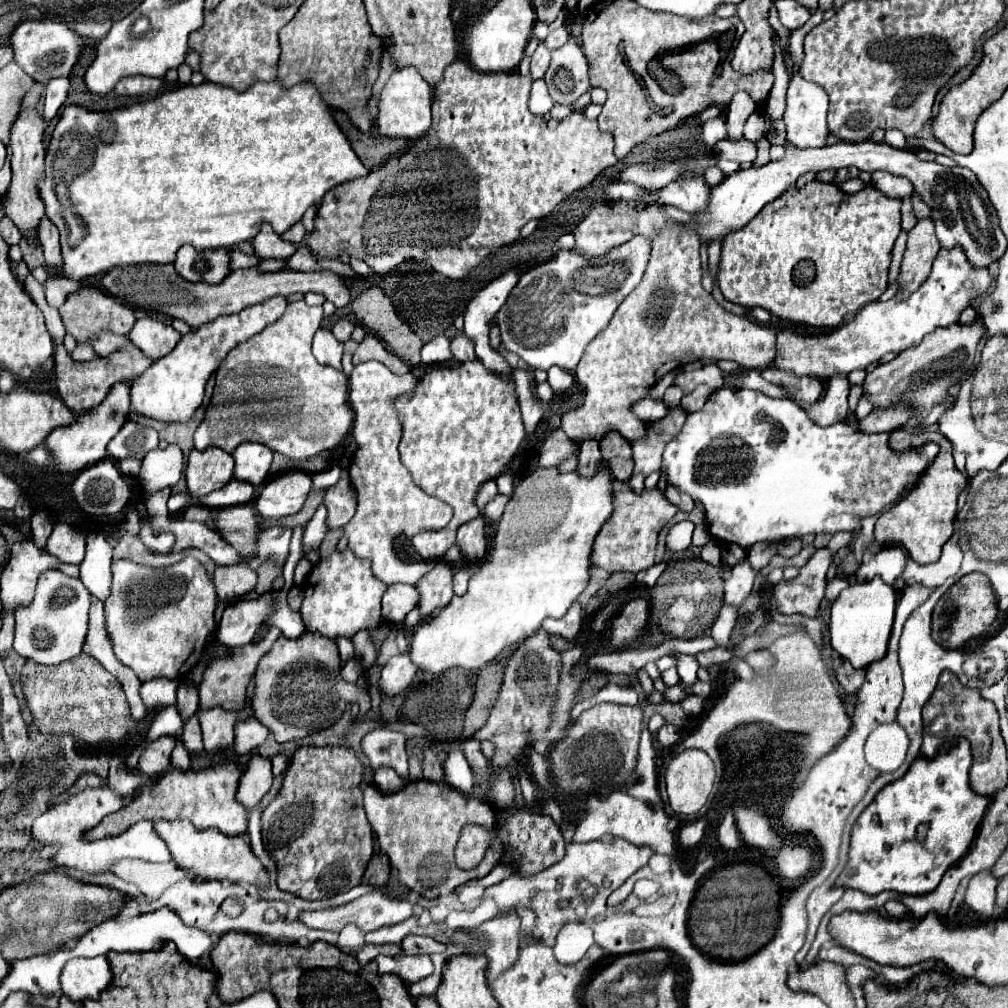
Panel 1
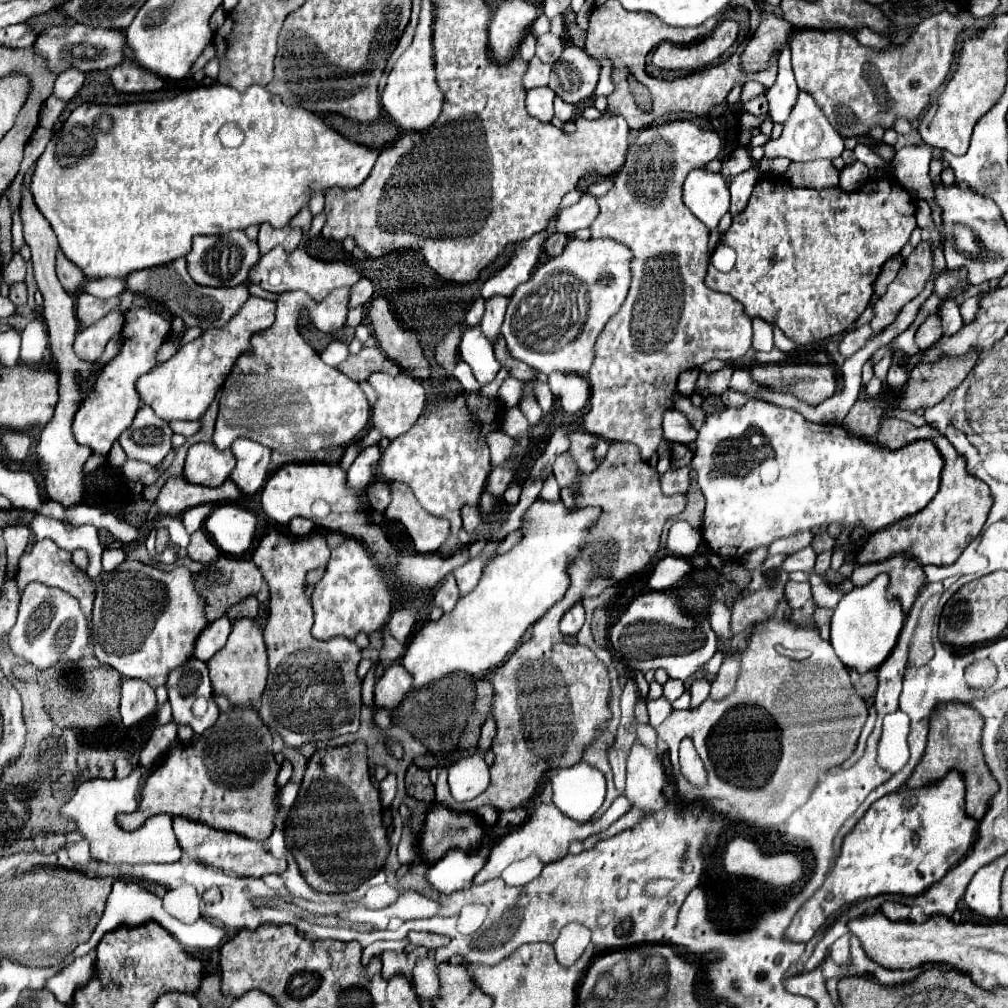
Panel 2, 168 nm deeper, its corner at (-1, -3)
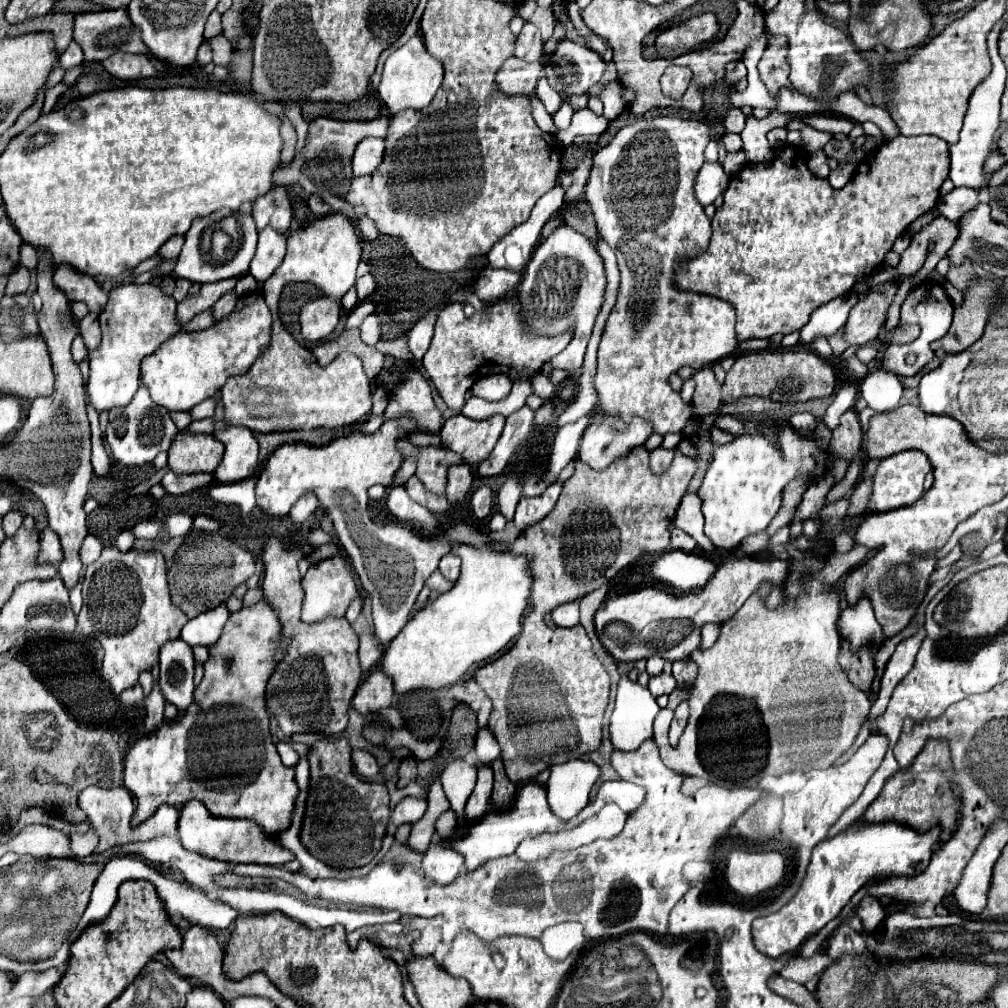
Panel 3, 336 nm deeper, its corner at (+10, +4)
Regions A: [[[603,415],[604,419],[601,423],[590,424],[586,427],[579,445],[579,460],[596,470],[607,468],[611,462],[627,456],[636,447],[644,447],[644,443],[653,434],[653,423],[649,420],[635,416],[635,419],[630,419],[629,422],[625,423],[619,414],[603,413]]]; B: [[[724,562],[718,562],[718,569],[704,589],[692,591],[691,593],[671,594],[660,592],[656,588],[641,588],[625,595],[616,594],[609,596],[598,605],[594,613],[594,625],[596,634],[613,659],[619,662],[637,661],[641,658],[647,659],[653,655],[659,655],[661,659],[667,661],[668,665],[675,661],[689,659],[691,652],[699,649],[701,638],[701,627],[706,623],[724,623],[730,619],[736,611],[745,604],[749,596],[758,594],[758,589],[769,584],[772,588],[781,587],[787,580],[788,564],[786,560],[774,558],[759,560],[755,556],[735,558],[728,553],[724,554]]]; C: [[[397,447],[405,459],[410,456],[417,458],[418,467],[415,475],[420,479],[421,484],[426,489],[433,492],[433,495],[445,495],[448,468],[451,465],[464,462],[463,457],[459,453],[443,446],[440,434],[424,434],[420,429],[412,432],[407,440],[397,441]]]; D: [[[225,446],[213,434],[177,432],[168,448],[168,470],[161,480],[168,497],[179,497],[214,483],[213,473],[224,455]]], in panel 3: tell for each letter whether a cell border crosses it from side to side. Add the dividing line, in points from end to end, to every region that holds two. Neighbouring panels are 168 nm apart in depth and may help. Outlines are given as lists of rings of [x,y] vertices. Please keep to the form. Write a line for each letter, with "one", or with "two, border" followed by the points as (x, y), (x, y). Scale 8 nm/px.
A: one
B: one
C: two, border (408, 438), (418, 447), (427, 445), (442, 446)
D: two, border (171, 470), (177, 472), (207, 472), (212, 475)

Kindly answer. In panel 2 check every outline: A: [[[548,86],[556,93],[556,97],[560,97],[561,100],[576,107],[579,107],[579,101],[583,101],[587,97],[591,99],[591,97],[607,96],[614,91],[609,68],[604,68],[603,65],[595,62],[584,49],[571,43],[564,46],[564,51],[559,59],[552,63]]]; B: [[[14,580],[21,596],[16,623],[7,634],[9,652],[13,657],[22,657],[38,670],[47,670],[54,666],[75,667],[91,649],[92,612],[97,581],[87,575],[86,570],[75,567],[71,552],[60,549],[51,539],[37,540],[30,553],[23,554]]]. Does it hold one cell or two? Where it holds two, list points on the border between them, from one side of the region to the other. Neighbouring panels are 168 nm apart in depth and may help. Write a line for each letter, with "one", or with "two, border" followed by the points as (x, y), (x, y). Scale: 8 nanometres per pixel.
A: two, border (604, 68), (599, 72), (598, 79), (591, 93), (592, 96)
B: two, border (21, 592), (31, 581), (63, 588), (78, 601), (90, 629)

